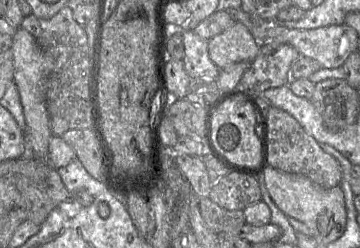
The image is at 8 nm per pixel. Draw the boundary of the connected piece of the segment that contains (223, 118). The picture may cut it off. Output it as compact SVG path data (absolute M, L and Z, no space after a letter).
M241 97L225 101L212 116L211 140L216 150L230 161L260 167L263 163L260 124L256 111L251 104Z

